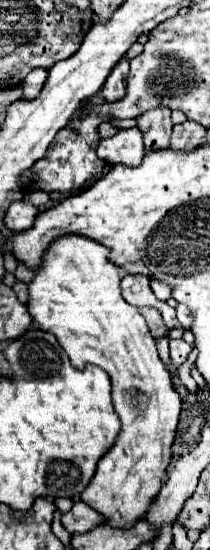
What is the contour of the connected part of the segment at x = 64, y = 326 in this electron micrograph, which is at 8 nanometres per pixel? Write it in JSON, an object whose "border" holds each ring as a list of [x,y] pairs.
{"border":[[[76,233],[60,235],[46,247],[40,265],[34,269],[34,279],[28,283],[28,311],[42,331],[52,333],[60,341],[72,365],[80,369],[84,369],[84,365],[88,363],[98,365],[112,379],[112,399],[114,409],[122,421],[122,429],[114,445],[98,461],[96,475],[92,477],[90,485],[82,491],[82,501],[98,513],[102,513],[108,519],[108,525],[128,529],[148,511],[152,499],[156,497],[160,485],[166,479],[166,467],[172,457],[170,447],[182,411],[182,399],[174,391],[170,373],[158,357],[154,337],[150,335],[144,317],[138,313],[138,307],[130,305],[122,297],[120,279],[122,269],[110,261],[108,249],[104,245]]]}

